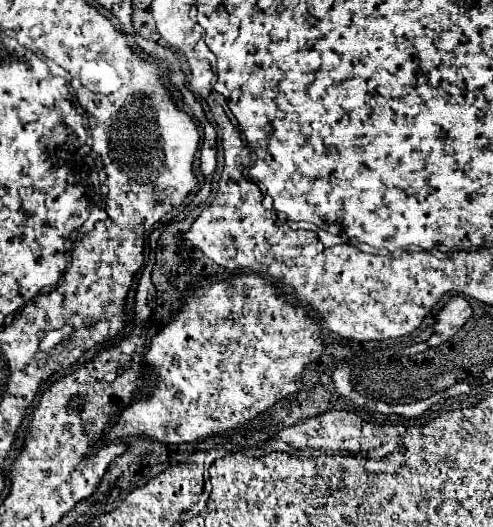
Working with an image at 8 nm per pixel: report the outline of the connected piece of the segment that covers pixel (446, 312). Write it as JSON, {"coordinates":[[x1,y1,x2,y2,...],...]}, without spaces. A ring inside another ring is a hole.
{"coordinates":[[455,295,451,297,443,309,437,313,437,323,435,323,435,333,439,333,443,339,451,339,471,317,471,305,467,303,465,297]]}

